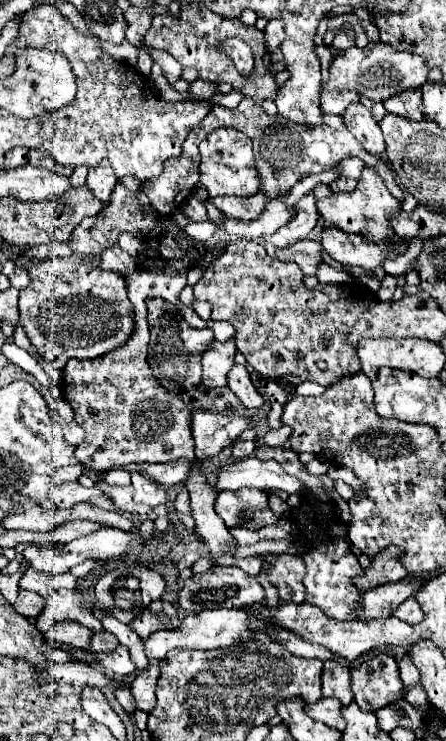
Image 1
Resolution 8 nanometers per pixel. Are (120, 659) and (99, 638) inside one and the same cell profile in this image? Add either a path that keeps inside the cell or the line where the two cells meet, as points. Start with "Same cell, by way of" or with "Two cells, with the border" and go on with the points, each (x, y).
Two cells, with the border (95, 657), (98, 654), (112, 654), (112, 652), (114, 652), (114, 650), (116, 650), (116, 648), (118, 648), (120, 644)

